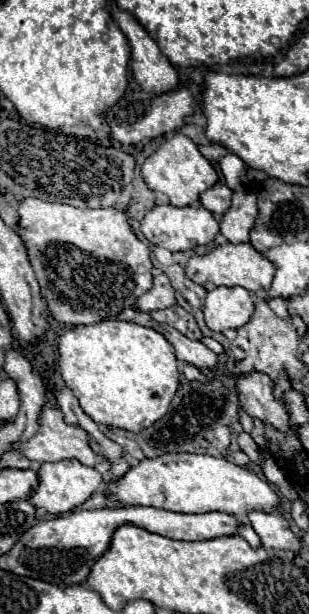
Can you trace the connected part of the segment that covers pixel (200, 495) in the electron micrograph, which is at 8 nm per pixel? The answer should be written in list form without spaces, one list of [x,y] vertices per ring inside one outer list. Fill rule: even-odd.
[[[165,454],[159,458],[145,458],[137,466],[133,466],[117,484],[109,484],[107,492],[111,498],[125,502],[129,506],[153,506],[153,508],[163,508],[171,512],[227,512],[239,518],[245,518],[253,510],[261,512],[273,512],[281,504],[277,492],[273,490],[271,484],[267,484],[263,478],[259,478],[251,468],[237,466],[225,458],[215,458],[215,456],[201,456],[201,454]]]

